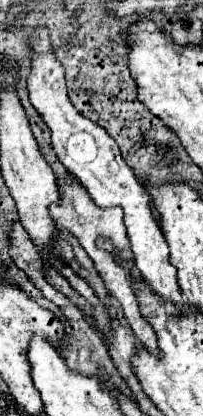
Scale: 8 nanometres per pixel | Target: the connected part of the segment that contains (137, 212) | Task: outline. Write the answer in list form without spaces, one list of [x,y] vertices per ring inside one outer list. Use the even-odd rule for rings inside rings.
[[[34,28],[30,32],[30,50],[32,50],[32,70],[28,74],[30,102],[52,132],[52,148],[58,160],[66,166],[66,170],[74,178],[78,178],[84,184],[84,188],[98,206],[124,208],[124,226],[128,232],[130,250],[134,254],[134,264],[138,266],[142,278],[158,296],[162,296],[164,300],[172,300],[178,308],[182,308],[182,294],[176,282],[176,268],[168,262],[168,244],[152,214],[150,194],[146,192],[146,188],[142,188],[130,166],[124,162],[114,138],[110,138],[104,128],[78,114],[76,108],[72,106],[66,92],[64,68],[60,60],[54,56],[54,48],[46,28]]]

